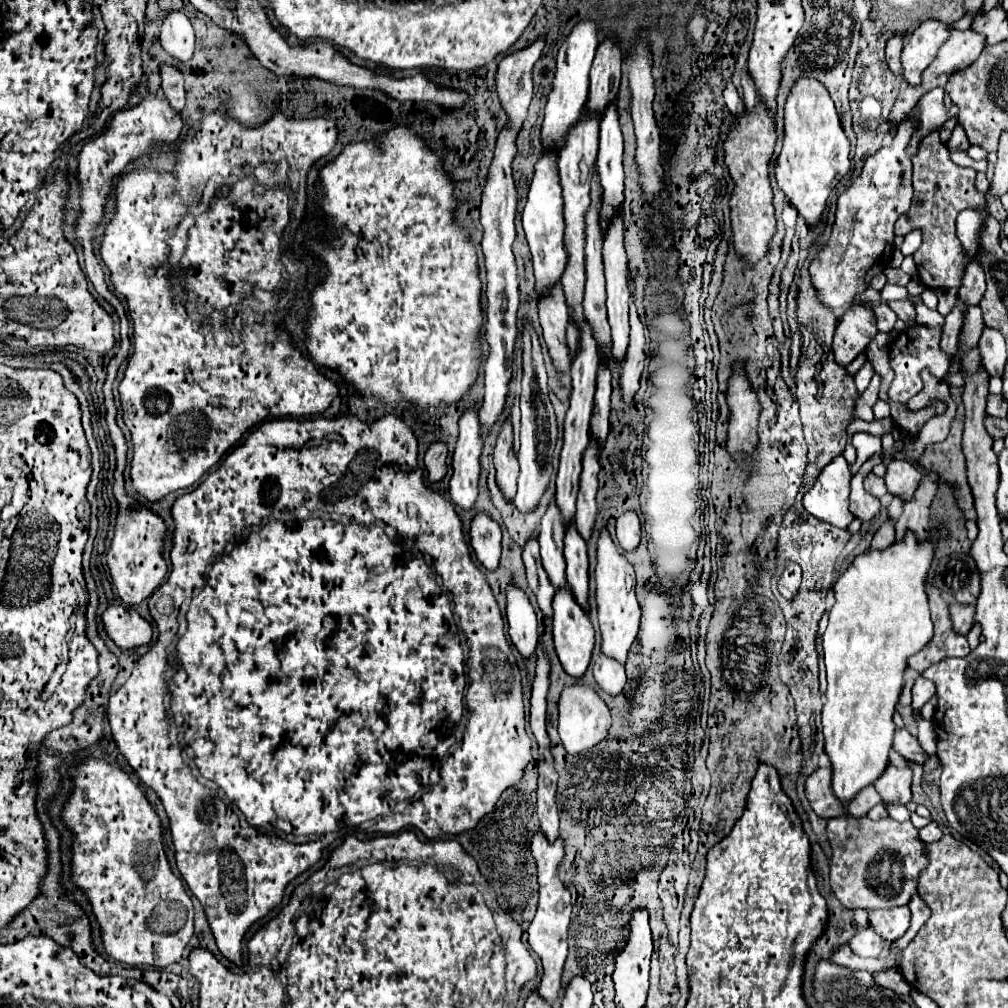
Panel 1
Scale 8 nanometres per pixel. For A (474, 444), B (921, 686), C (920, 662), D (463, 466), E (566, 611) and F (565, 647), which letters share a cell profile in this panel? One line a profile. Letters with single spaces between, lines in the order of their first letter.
A D
B
C
E F

